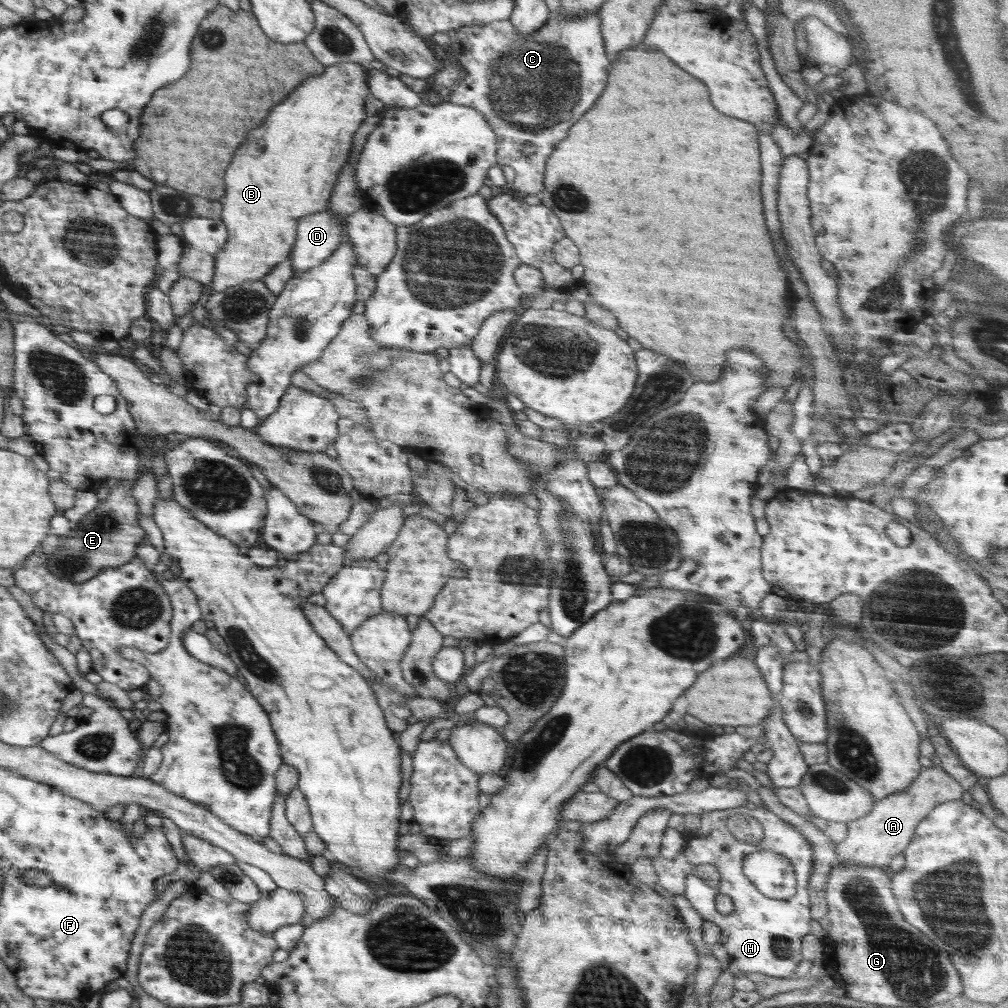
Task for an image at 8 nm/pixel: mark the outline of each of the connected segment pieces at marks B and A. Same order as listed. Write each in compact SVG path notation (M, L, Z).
M342 63L332 66L328 65L324 71L322 71L322 75L310 75L310 77L306 77L306 80L304 80L286 100L282 100L278 106L274 106L274 108L270 110L268 118L262 122L260 128L254 128L254 130L250 132L250 136L246 136L244 146L238 148L238 152L234 154L232 164L228 166L228 170L226 170L226 174L224 174L224 180L226 180L228 190L226 190L226 196L222 198L222 204L224 204L226 208L222 210L222 218L220 219L222 219L222 223L224 223L226 229L228 229L228 240L226 240L226 244L222 246L222 250L214 254L214 274L213 280L210 282L213 292L222 292L226 287L233 287L236 284L246 283L252 280L262 280L262 277L270 273L272 267L284 261L284 259L292 253L292 248L297 238L298 221L303 216L318 213L327 207L330 194L334 192L334 186L336 186L336 182L338 182L338 174L342 172L342 166L344 166L346 160L348 160L352 137L362 122L367 118L364 100L366 100L366 96L369 94L368 76L370 76L369 64Z
M928 766L920 770L916 780L904 790L894 792L874 803L872 811L860 820L847 824L847 836L835 844L837 862L860 864L860 866L877 866L887 869L894 856L904 853L908 844L915 836L917 825L929 816L929 813L939 804L958 800L964 795L964 788L948 776L942 766Z

